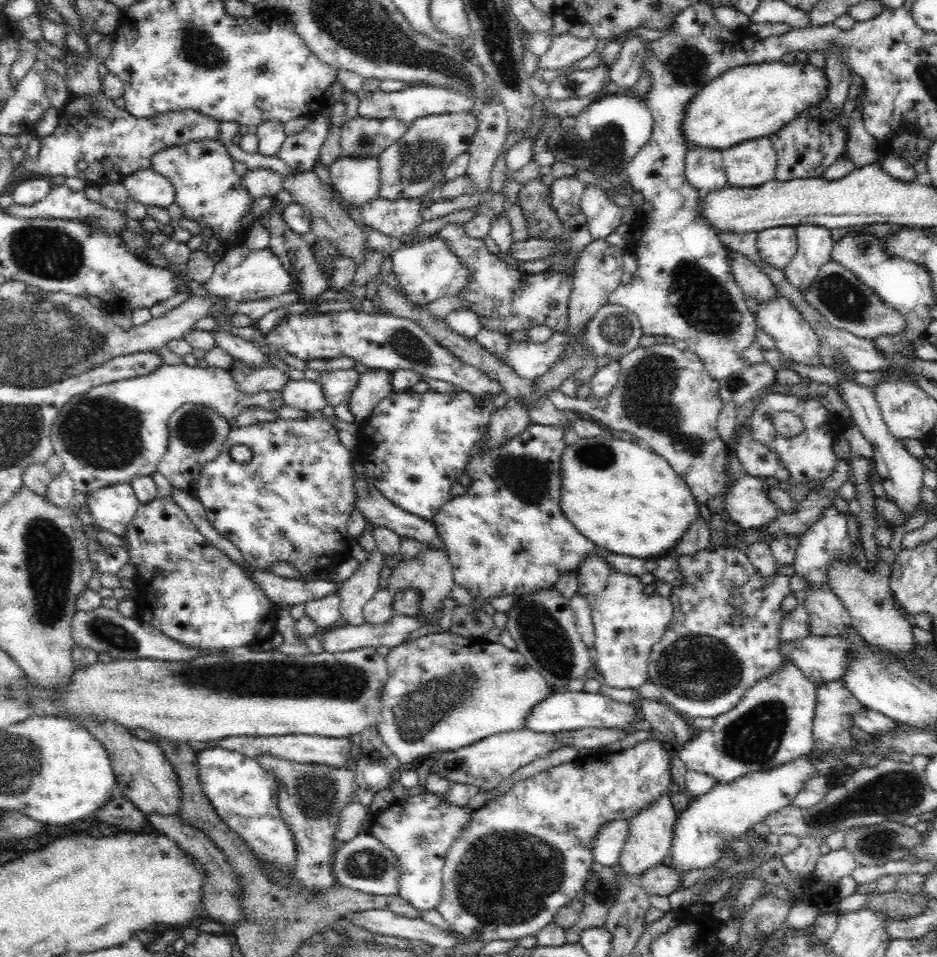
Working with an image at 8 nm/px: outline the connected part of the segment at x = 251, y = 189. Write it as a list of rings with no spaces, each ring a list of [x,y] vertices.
[[[269,168],[248,170],[243,176],[242,182],[249,196],[260,198],[268,196],[274,198],[283,191],[284,175]]]

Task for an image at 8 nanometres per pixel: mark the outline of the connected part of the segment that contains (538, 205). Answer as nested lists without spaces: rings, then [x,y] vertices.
[[[533,178],[520,184],[516,204],[520,205],[524,213],[530,237],[554,238],[568,233],[566,224],[560,223],[556,213],[550,209],[548,198],[550,191],[540,178]]]

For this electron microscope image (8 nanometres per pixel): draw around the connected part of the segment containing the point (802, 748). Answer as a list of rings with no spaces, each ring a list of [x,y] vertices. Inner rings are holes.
[[[783,658],[782,661],[783,667],[780,671],[772,673],[749,688],[732,710],[717,716],[710,728],[697,731],[696,738],[692,738],[678,749],[676,755],[684,762],[687,769],[708,774],[718,784],[727,784],[748,772],[770,770],[812,752],[815,745],[812,727],[817,688],[792,661]]]

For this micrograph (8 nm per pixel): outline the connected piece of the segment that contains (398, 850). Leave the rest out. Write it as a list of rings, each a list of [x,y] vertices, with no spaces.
[[[428,793],[397,799],[393,805],[389,805],[378,814],[379,820],[374,818],[370,822],[370,830],[367,833],[396,855],[394,865],[398,869],[398,874],[396,874],[396,881],[398,881],[396,895],[398,897],[408,901],[416,910],[432,910],[436,904],[440,903],[442,900],[442,872],[448,849],[459,837],[460,832],[468,826],[474,812],[476,810],[469,809],[468,805],[462,807],[448,802],[444,795]]]

